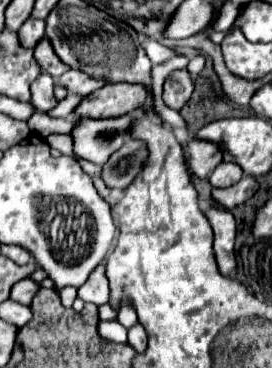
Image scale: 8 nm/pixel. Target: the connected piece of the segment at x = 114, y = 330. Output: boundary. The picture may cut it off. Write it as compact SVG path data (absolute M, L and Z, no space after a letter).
M101 320L97 330L99 330L99 336L109 342L127 342L127 328L123 328L117 320Z

